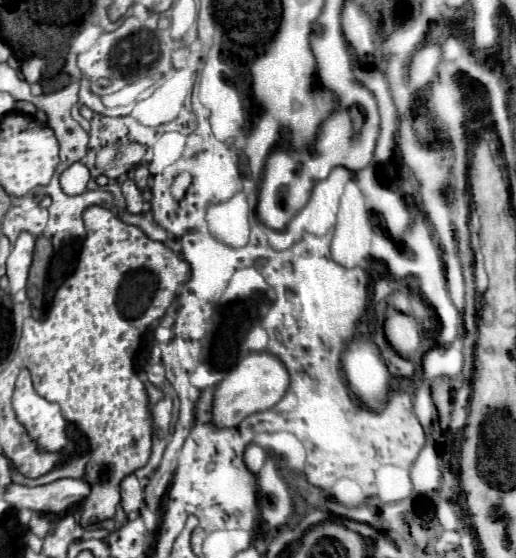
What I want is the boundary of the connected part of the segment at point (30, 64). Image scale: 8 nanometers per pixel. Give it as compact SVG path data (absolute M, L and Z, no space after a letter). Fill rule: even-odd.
M34 56L22 62L20 72L22 72L22 76L24 76L24 80L26 80L28 84L34 84L34 82L40 80L44 68L45 61L42 58Z

